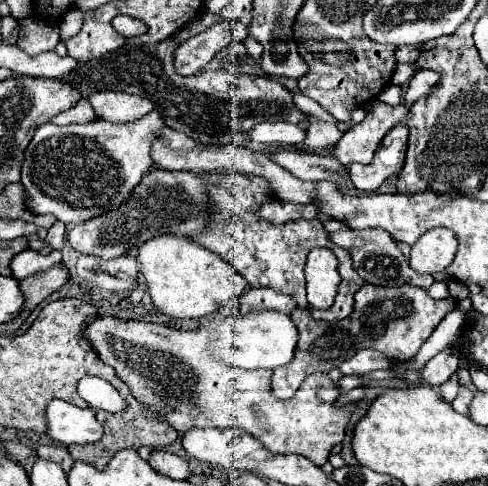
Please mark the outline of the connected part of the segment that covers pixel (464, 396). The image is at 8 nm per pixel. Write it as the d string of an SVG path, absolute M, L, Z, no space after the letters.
M460 387L456 399L452 401L452 407L454 407L458 413L468 415L468 403L470 403L470 401L472 401L472 391L468 391L466 387Z

